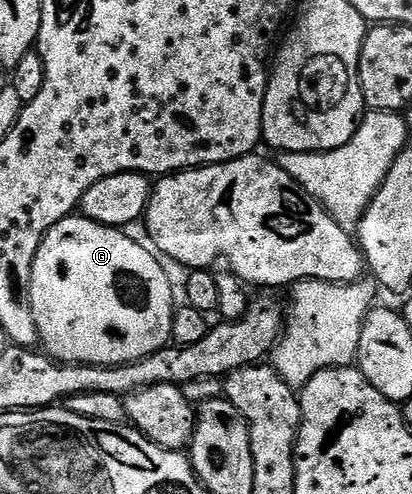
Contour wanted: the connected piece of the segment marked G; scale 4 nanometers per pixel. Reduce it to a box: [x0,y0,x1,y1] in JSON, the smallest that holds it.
[31,213,177,367]

